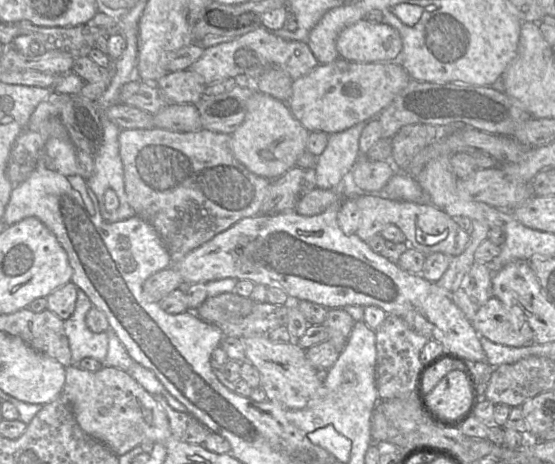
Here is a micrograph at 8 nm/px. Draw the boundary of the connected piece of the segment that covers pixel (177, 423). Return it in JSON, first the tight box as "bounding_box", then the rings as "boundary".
{"bounding_box":[153,395,211,445],"boundary":[[[153,395],[155,401],[164,410],[168,418],[169,427],[173,435],[182,442],[203,445],[211,433],[205,426],[193,418],[189,413],[181,413],[172,409],[161,395]]]}

